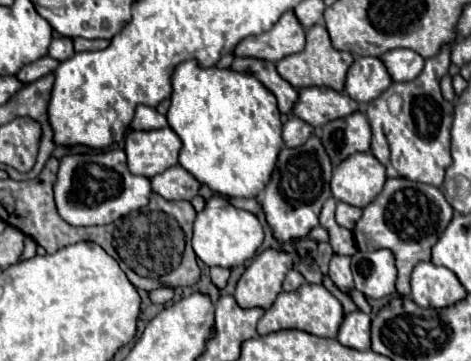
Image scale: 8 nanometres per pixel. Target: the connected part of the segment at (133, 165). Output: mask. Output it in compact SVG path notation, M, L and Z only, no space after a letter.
M173 129L129 131L125 135L125 153L129 171L135 175L155 177L179 163L181 139Z

